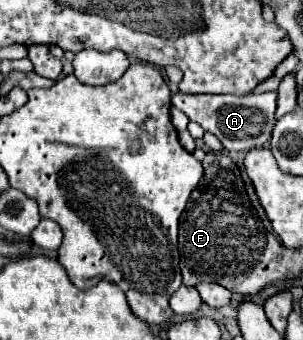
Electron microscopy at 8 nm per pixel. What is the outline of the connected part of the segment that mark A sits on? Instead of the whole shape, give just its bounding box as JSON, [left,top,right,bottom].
[171,91,277,151]

